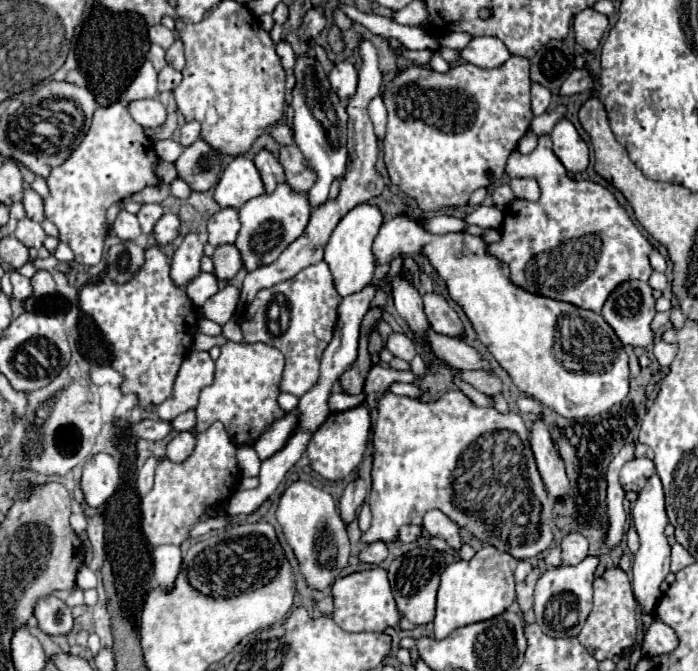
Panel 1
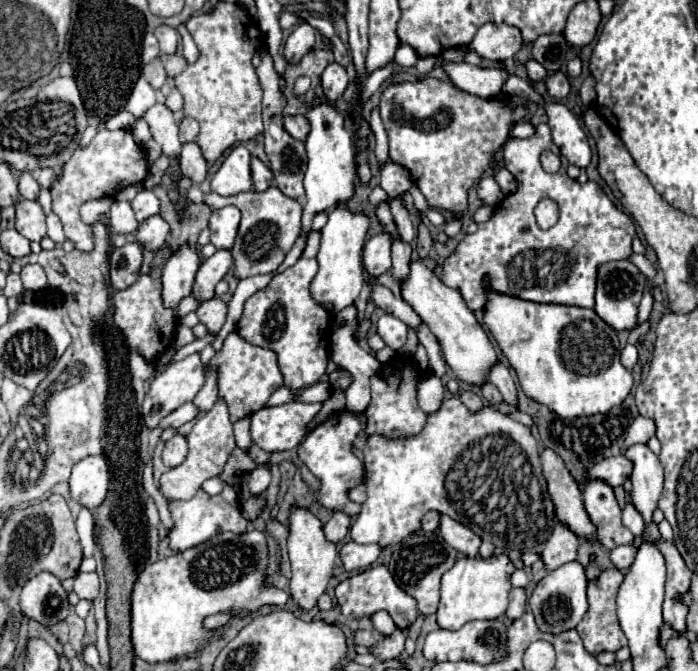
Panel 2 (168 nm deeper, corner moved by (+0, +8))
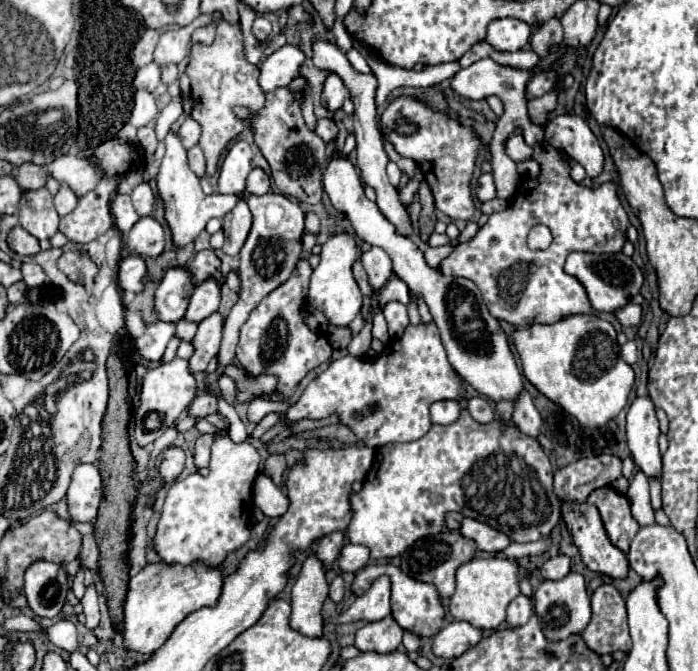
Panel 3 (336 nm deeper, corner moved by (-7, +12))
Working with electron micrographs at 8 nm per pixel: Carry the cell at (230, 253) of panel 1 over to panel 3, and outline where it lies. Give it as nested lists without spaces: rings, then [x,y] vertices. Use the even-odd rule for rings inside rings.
[[[205,280],[199,284],[191,296],[185,320],[187,322],[203,322],[207,316],[211,316],[219,308],[219,298],[221,298],[221,288],[215,280]]]

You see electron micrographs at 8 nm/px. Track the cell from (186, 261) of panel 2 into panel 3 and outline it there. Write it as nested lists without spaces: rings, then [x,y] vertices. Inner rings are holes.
[[[171,268],[155,292],[155,314],[161,322],[179,322],[185,316],[193,294],[191,274],[187,268]]]

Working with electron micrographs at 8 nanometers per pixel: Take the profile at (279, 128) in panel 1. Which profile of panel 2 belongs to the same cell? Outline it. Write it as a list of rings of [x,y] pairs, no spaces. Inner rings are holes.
[[[284,116],[284,128],[296,140],[304,140],[308,130],[310,130],[310,126],[308,126],[304,116]]]

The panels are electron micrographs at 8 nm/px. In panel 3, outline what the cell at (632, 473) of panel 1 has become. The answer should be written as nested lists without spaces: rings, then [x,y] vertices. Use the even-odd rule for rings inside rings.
[[[617,456],[581,458],[573,464],[559,468],[553,476],[555,494],[561,502],[585,502],[587,496],[603,486],[609,486],[621,476],[621,460]]]

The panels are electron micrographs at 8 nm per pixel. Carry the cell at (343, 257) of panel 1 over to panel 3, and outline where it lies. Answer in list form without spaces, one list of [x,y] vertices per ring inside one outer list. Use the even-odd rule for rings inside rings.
[[[351,234],[331,236],[321,248],[321,254],[319,254],[321,262],[311,274],[307,300],[311,306],[315,306],[317,310],[321,310],[325,314],[325,318],[331,326],[349,326],[351,320],[361,310],[363,294],[361,294],[361,290],[353,278],[353,272],[351,272],[351,264],[355,260],[359,260],[359,256],[361,256],[361,250],[357,246],[355,236],[351,236]]]

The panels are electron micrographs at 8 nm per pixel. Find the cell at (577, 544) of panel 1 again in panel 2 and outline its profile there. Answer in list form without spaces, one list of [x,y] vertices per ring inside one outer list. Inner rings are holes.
[[[558,524],[552,532],[552,536],[546,542],[546,548],[542,552],[542,560],[546,564],[548,570],[560,568],[566,562],[576,560],[576,552],[578,552],[580,540],[578,536],[564,524]]]

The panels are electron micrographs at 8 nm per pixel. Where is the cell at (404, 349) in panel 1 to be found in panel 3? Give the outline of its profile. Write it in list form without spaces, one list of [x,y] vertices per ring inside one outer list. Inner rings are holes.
[[[389,302],[383,308],[383,314],[385,314],[387,324],[389,324],[389,336],[391,336],[391,340],[401,338],[403,332],[405,332],[405,328],[409,326],[409,316],[407,316],[405,304],[401,304],[401,302]]]

